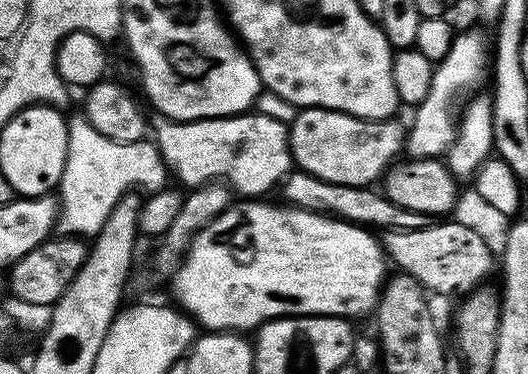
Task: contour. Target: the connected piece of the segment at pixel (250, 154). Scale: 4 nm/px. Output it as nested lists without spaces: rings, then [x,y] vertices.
[[[237,114],[235,116],[214,116],[211,120],[168,120],[167,122],[160,123],[164,124],[158,125],[156,128],[156,137],[154,137],[155,146],[159,150],[161,158],[164,159],[164,167],[167,175],[171,177],[171,179],[173,176],[178,183],[185,184],[185,189],[195,190],[197,188],[205,187],[213,182],[223,182],[233,193],[235,193],[235,195],[236,192],[240,195],[237,197],[260,198],[265,195],[263,192],[270,191],[275,184],[277,187],[277,185],[283,181],[284,177],[287,176],[289,172],[293,171],[294,161],[292,159],[292,148],[288,144],[289,125],[285,123],[285,121],[275,120],[269,116],[262,116],[259,114]]]

